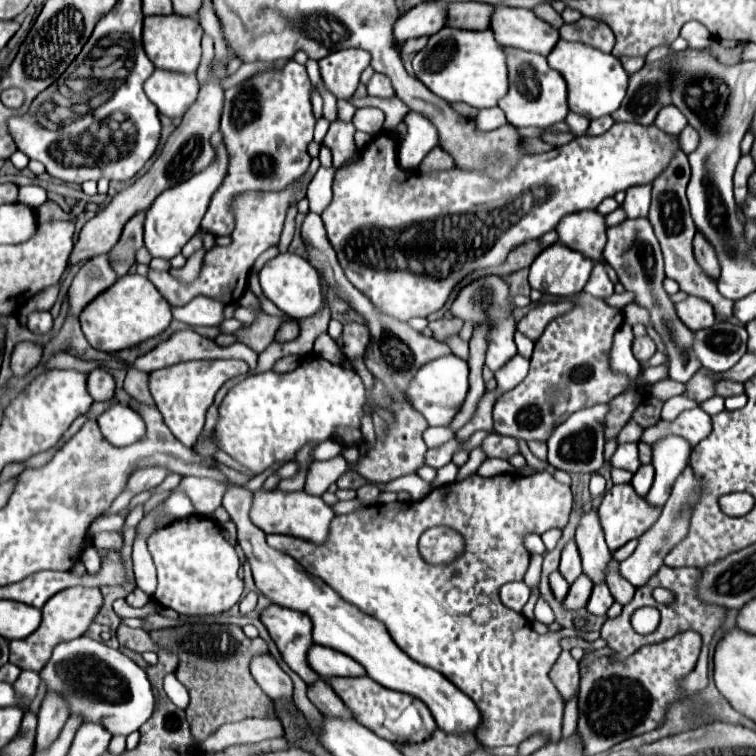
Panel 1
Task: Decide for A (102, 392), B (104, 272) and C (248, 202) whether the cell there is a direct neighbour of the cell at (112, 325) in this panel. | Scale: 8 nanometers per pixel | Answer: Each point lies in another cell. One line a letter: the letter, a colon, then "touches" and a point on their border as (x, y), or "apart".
A: apart
B: touches (97, 295)
C: touches (158, 290)

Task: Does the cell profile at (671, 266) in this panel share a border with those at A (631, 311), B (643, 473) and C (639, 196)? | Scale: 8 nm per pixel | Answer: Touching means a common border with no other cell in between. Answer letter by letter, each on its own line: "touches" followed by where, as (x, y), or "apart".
A: apart
B: apart
C: touches (650, 200)

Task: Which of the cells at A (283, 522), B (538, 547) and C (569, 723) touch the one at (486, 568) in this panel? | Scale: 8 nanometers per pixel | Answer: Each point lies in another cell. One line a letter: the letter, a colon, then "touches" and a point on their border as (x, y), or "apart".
A: touches (306, 539)
B: touches (524, 542)
C: touches (563, 710)

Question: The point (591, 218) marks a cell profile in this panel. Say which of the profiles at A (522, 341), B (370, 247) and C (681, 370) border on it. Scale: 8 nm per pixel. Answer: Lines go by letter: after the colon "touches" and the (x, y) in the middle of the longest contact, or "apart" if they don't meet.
A: apart
B: touches (573, 213)
C: touches (606, 243)

